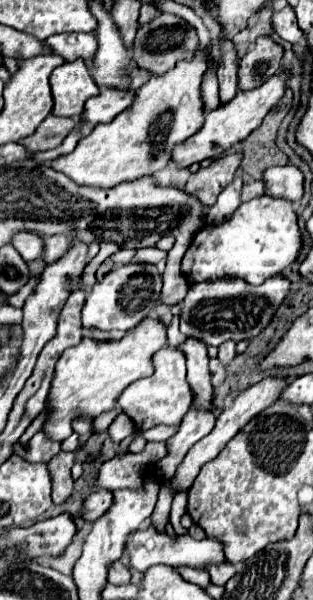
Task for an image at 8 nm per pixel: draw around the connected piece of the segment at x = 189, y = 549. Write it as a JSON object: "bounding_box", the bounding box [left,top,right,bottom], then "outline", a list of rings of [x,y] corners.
{"bounding_box":[127,526,223,572],"outline":[[[153,526],[147,530],[137,530],[129,536],[127,540],[127,556],[129,564],[137,568],[139,572],[145,572],[147,568],[155,564],[165,564],[165,566],[193,566],[193,568],[205,568],[207,564],[221,564],[223,562],[223,544],[217,540],[205,538],[205,540],[193,540],[189,534],[185,536],[175,536],[171,538],[169,534],[159,534]]]}

